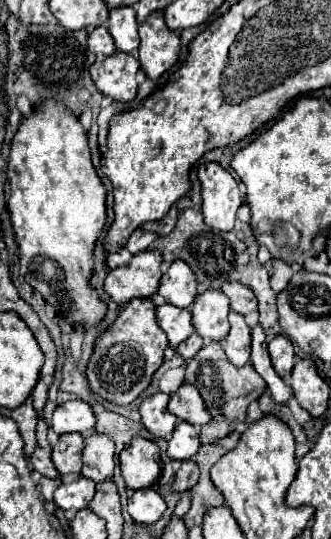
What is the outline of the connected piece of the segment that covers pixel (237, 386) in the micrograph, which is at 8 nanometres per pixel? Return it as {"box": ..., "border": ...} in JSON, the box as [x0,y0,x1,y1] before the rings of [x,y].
{"box":[185,341,265,443],"border":[[[211,341],[209,345],[205,345],[187,363],[185,381],[199,389],[199,393],[205,399],[205,405],[211,413],[211,421],[207,425],[203,425],[199,431],[201,443],[215,443],[215,441],[227,437],[229,433],[233,433],[235,427],[247,419],[249,403],[259,399],[265,391],[265,381],[261,381],[261,377],[257,377],[257,371],[253,369],[253,365],[243,365],[243,367],[231,365],[223,351],[223,345],[217,341]]]}

